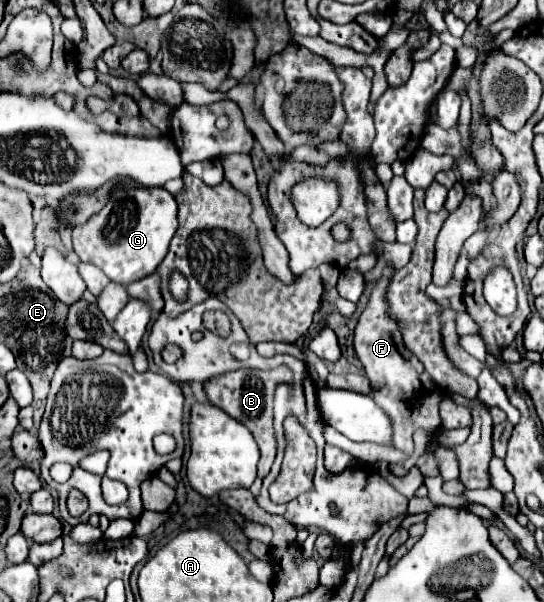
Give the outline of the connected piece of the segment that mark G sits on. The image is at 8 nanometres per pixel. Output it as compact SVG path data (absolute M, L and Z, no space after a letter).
M117 188L101 212L73 228L73 248L81 262L99 266L109 280L127 286L155 272L167 256L175 230L177 204L165 188Z

